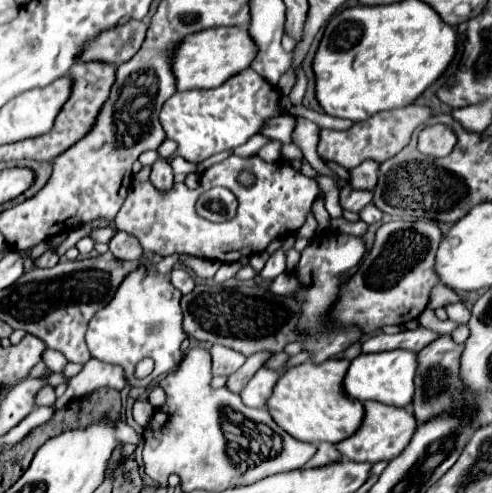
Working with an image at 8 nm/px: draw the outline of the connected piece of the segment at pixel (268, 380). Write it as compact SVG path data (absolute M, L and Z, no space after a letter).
M260 368L254 374L254 378L246 384L246 388L242 390L242 394L240 394L242 402L250 408L266 408L266 402L272 396L278 378L280 378L278 372L274 372L270 368Z

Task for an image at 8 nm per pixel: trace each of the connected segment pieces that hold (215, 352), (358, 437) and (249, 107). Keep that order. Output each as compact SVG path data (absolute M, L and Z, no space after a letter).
M212 346L210 350L212 354L212 372L214 376L230 376L232 372L236 372L242 364L244 364L244 356L236 350L230 350L230 348L216 348Z
M364 402L364 408L366 408L366 416L358 432L336 444L340 448L340 454L348 460L370 462L370 464L380 460L394 460L412 440L412 434L418 428L416 418L412 416L408 408L396 408L396 406L388 406L380 402Z
M252 68L232 76L232 80L218 88L176 92L176 96L172 96L160 112L160 124L166 138L178 144L168 162L182 156L188 162L198 164L212 154L242 146L264 128L266 120L280 116L280 98L280 90L260 78L260 74L256 74Z

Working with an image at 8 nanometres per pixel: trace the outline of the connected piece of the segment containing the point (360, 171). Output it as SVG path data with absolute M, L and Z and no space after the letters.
M366 160L360 166L350 170L352 180L349 184L356 190L373 190L378 182L379 164L374 160Z

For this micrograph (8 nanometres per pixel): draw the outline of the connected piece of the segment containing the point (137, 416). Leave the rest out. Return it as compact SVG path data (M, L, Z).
M136 400L132 408L132 416L134 420L145 427L155 412L155 408L148 401Z

